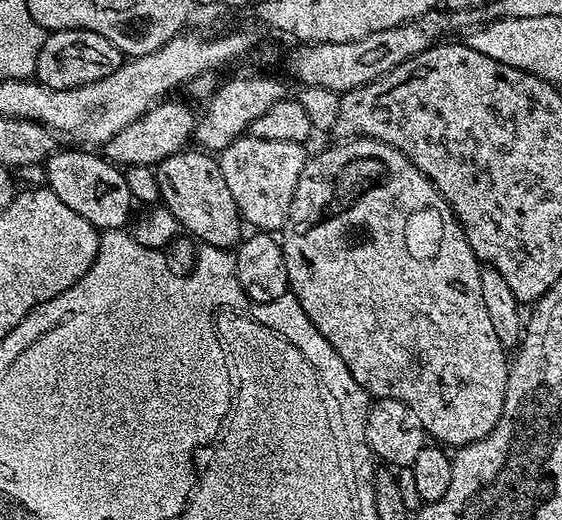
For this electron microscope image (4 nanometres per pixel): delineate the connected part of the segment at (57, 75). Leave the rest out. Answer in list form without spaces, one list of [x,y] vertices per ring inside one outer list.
[[[61,28],[52,31],[41,46],[34,79],[53,90],[80,88],[89,82],[109,78],[109,74],[113,74],[113,70],[117,70],[124,60],[123,53],[113,46],[113,42],[109,42],[109,38],[101,38],[101,34],[80,28]]]

